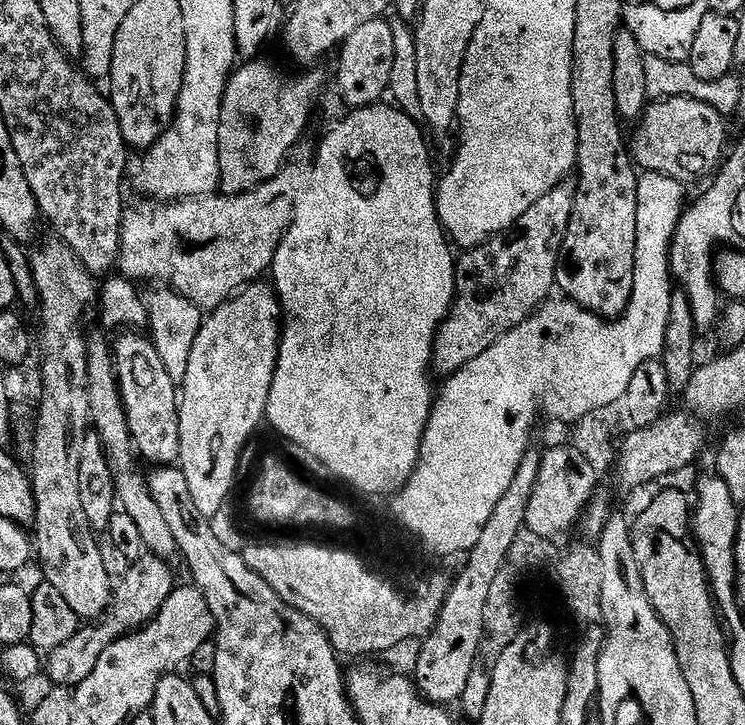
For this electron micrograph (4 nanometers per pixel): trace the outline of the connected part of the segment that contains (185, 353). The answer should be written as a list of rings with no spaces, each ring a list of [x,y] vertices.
[[[114,276],[110,279],[112,280],[101,287],[98,298],[98,308],[100,304],[105,326],[116,328],[128,324],[142,324],[145,322],[147,314],[150,326],[150,333],[148,334],[154,348],[158,350],[159,360],[166,366],[171,381],[180,386],[186,378],[190,353],[204,321],[203,309],[192,304],[184,296],[180,296],[166,288],[154,290],[156,292],[149,296],[145,306],[139,292],[136,290],[137,285],[133,281],[125,280],[121,276]]]

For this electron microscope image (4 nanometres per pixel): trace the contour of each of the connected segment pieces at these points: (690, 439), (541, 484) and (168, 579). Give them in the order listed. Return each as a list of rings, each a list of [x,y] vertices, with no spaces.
[[[679,410],[671,416],[665,414],[655,420],[648,428],[629,431],[624,445],[619,445],[618,459],[614,464],[614,475],[620,479],[624,488],[640,488],[651,480],[672,476],[683,468],[688,468],[696,460],[696,455],[704,448],[704,428],[697,417],[687,411]]]
[[[572,444],[556,446],[541,455],[538,481],[527,507],[525,529],[534,532],[543,540],[549,540],[570,531],[581,521],[591,503],[590,484],[598,480],[598,475],[584,456]]]
[[[146,554],[129,567],[132,569],[115,585],[116,601],[103,619],[95,626],[81,627],[80,631],[74,634],[74,638],[70,638],[68,644],[55,648],[47,657],[46,674],[48,670],[48,676],[53,680],[51,681],[53,685],[75,690],[82,682],[86,682],[86,678],[90,678],[94,666],[98,666],[98,658],[102,658],[102,650],[106,650],[108,644],[122,636],[127,636],[130,632],[137,631],[149,620],[155,618],[166,602],[166,598],[170,598],[174,587],[172,572],[167,566],[169,565],[163,559]]]

